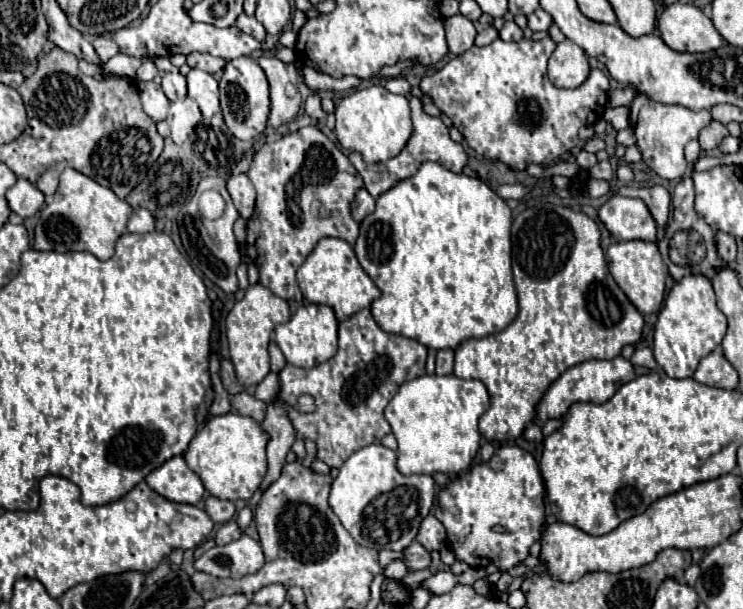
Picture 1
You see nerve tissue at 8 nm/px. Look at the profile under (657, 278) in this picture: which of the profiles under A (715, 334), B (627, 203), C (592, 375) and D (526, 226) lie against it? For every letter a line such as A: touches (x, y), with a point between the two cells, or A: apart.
A: touches (662, 304)
B: touches (634, 240)
C: apart
D: touches (619, 286)

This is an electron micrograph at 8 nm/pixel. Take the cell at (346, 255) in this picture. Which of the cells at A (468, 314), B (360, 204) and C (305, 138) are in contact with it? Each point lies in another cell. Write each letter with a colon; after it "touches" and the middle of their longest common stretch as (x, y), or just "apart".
A: touches (368, 276)
B: apart
C: touches (309, 254)

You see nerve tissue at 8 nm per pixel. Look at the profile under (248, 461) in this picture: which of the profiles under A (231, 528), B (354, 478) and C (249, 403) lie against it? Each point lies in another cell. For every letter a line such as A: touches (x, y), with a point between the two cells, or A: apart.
A: apart
B: apart
C: touches (249, 416)

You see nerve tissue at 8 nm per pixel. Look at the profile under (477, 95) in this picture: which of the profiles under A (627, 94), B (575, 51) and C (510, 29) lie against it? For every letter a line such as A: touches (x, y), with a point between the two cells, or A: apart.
A: touches (607, 97)
B: touches (553, 83)
C: touches (510, 41)

